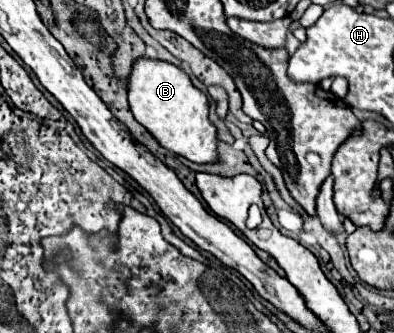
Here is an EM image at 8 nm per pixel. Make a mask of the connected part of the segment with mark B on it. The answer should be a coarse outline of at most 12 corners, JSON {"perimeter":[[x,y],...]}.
{"perimeter":[[139,59],[135,119],[173,155],[217,163],[209,99],[171,63]]}

